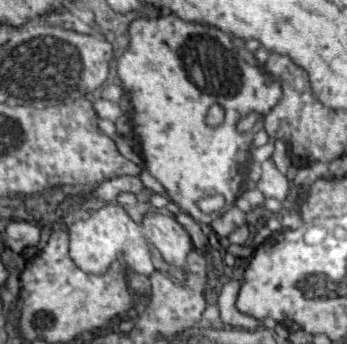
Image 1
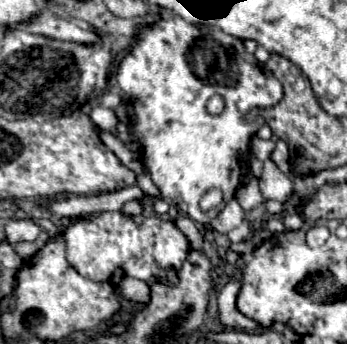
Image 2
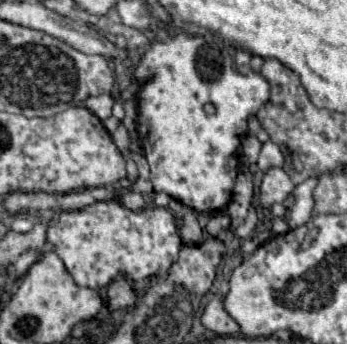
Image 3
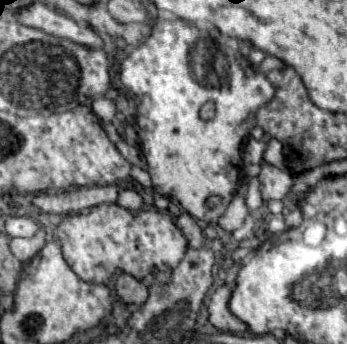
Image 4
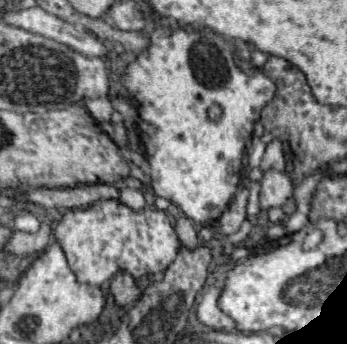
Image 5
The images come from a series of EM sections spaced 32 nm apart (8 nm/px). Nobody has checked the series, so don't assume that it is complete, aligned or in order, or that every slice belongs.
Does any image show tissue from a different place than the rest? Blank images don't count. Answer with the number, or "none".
none

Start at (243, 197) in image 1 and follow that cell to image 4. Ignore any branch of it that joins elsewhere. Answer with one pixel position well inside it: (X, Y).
(254, 198)

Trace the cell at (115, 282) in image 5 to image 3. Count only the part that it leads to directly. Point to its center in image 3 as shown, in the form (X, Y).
(121, 295)

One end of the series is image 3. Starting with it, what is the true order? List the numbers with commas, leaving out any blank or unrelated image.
3, 5, 4, 2, 1

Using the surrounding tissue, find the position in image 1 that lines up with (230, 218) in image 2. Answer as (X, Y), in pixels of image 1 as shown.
(233, 220)

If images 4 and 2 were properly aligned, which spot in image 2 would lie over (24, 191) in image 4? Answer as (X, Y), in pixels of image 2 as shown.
(24, 196)

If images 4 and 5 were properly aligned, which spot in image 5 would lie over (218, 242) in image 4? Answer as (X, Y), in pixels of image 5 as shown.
(211, 246)

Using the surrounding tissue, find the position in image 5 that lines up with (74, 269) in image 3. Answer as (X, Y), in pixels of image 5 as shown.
(75, 267)

